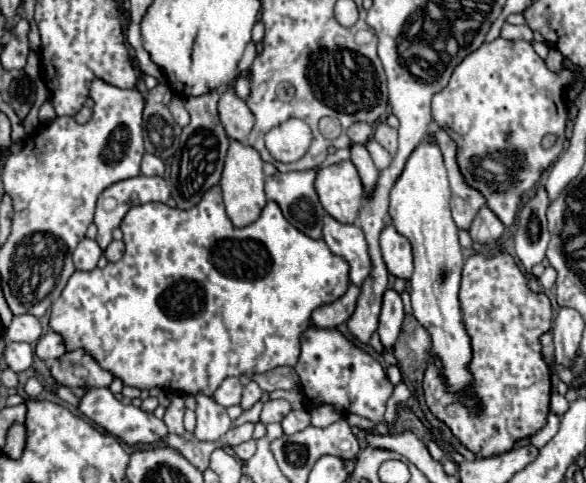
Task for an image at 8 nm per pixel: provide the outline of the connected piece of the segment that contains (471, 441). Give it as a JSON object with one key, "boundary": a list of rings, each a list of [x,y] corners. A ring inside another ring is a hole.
{"boundary":[[[501,252],[491,258],[475,254],[465,262],[459,302],[463,326],[471,338],[473,350],[469,362],[473,382],[467,392],[477,396],[479,412],[471,412],[461,402],[461,394],[447,390],[441,362],[433,354],[423,380],[425,402],[429,410],[451,428],[453,436],[457,436],[457,440],[477,458],[497,456],[509,452],[517,440],[539,432],[547,422],[551,370],[541,356],[539,336],[551,328],[553,310],[543,292],[535,294],[529,290],[527,278],[517,268],[515,260]]]}

